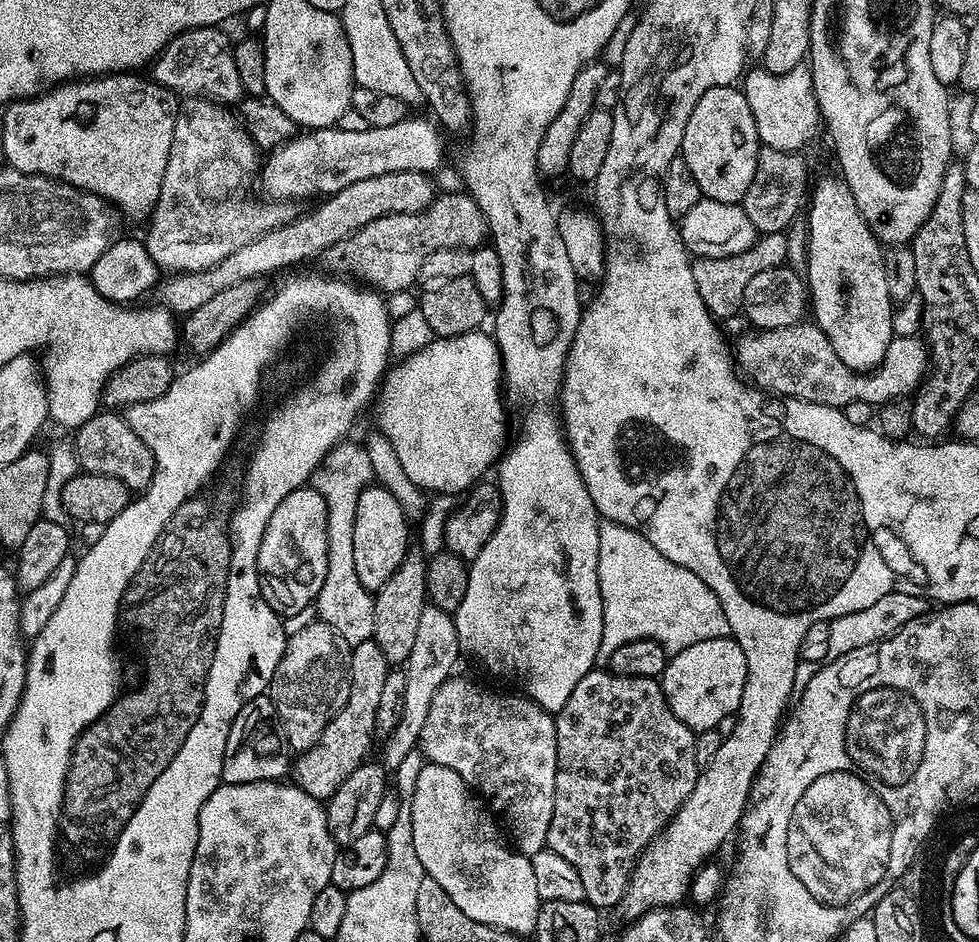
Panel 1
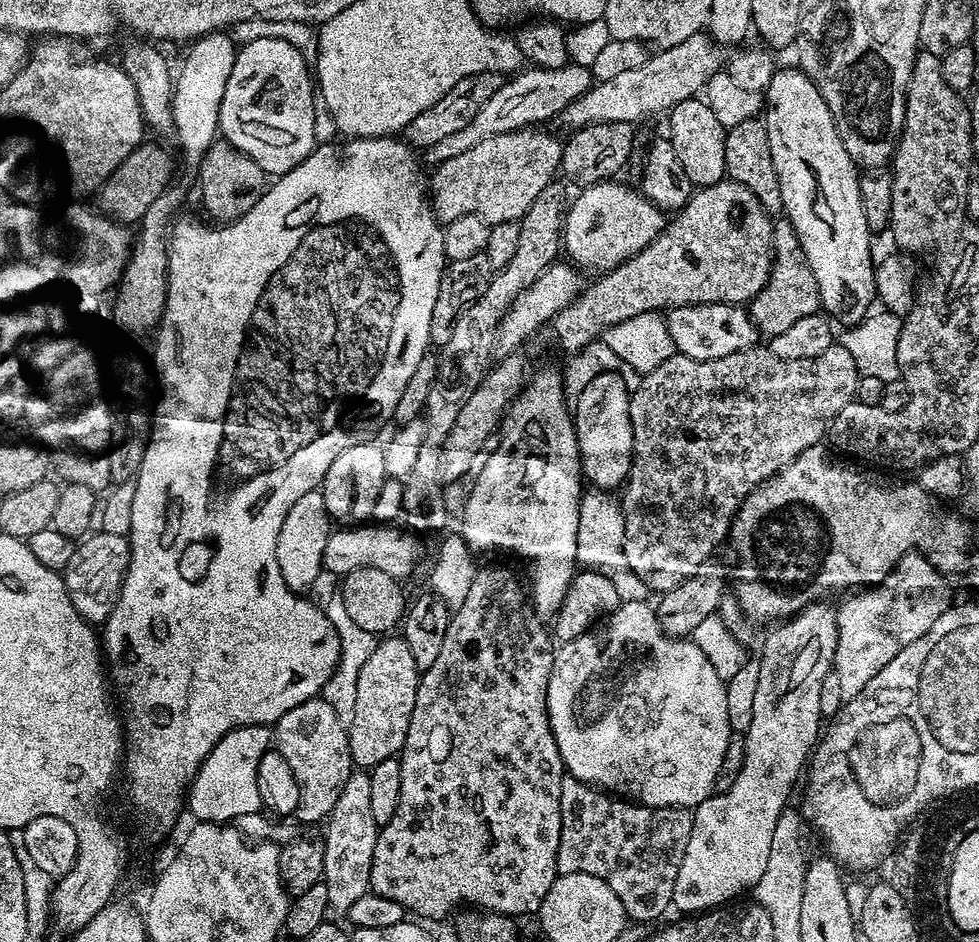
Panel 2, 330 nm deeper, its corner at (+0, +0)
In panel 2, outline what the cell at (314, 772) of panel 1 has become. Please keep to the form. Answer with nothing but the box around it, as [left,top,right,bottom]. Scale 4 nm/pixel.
[346,634,421,770]

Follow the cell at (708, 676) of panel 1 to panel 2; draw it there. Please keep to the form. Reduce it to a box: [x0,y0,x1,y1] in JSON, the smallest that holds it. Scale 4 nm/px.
[548,600,734,809]

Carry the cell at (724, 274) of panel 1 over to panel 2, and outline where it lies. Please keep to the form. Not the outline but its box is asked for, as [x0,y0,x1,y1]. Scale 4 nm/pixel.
[750,218,821,333]

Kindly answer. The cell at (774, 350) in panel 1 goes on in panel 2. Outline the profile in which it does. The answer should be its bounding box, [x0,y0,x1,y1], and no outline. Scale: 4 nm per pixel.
[618,342,862,594]

